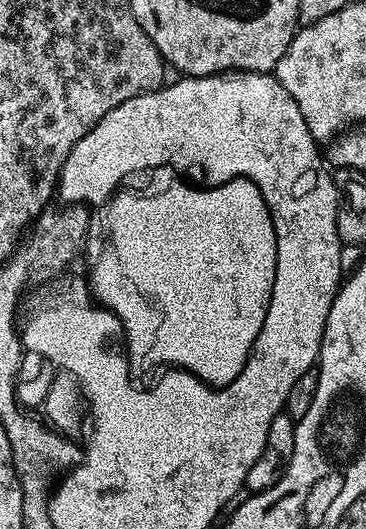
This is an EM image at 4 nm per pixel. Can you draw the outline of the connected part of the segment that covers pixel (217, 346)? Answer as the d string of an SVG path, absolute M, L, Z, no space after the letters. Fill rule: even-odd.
M163 179L156 191L116 190L119 199L115 199L103 214L99 214L91 229L91 262L94 263L95 291L99 292L103 300L107 300L107 303L115 307L113 314L118 317L122 330L132 341L131 351L139 357L140 371L148 371L152 364L161 361L186 363L187 366L199 371L200 375L204 375L204 381L210 387L224 387L232 383L247 364L253 341L256 340L257 333L264 324L271 293L275 288L278 254L275 224L267 203L259 192L259 187L249 179L229 179L225 183L211 185L206 189L200 189L187 181L179 182L183 183L170 183L169 180Z

